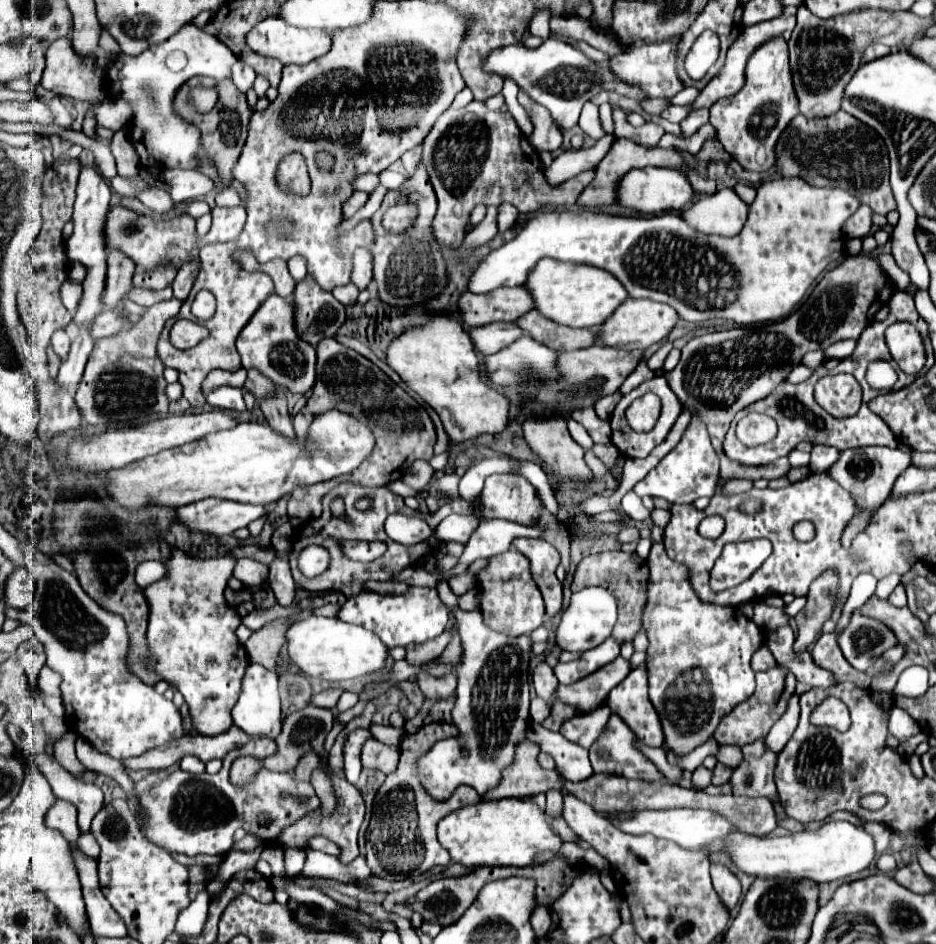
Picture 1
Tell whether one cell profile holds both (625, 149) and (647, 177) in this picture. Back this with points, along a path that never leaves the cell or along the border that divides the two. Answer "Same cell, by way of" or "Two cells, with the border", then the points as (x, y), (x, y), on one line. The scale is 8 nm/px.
Two cells, with the border (618, 203), (621, 178), (625, 176), (627, 172), (633, 171), (634, 169), (646, 168), (649, 166), (673, 167), (676, 169), (681, 169), (686, 174)

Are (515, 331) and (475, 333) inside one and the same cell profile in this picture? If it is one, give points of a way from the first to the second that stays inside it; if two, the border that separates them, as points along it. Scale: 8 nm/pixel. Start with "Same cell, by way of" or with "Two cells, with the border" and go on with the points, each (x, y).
Same cell, by way of (476, 334)

